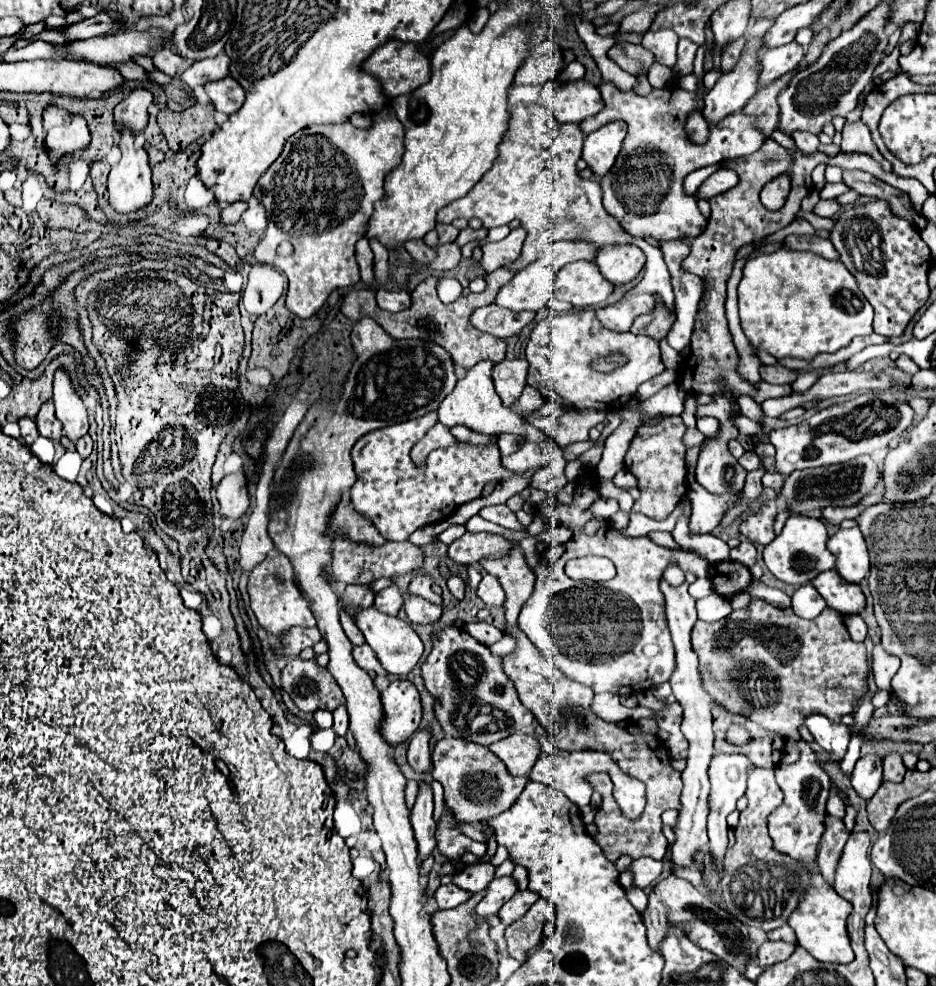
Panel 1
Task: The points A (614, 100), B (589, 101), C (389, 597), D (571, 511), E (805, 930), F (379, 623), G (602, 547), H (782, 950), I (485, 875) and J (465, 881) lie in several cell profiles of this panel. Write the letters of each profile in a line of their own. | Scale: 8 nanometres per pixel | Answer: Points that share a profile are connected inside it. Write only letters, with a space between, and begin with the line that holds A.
A
B
C
D G
E
F
H
I J

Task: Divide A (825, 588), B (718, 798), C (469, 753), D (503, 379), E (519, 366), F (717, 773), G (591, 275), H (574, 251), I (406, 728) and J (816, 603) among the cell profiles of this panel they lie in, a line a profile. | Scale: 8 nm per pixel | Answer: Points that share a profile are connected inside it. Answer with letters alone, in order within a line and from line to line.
A
B F
C
D E
G
H
I
J

